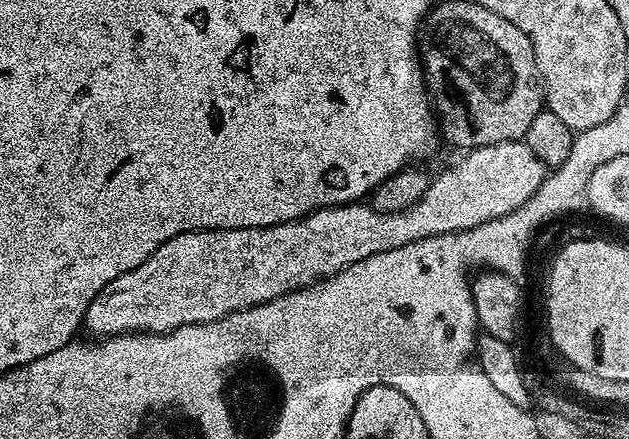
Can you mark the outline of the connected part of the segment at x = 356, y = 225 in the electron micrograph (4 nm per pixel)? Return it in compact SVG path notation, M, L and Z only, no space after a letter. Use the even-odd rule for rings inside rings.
M525 140L505 141L488 147L471 149L465 155L459 157L462 158L451 169L444 170L439 177L435 176L431 180L428 191L415 205L404 211L381 213L370 208L369 204L351 203L349 205L332 205L324 209L315 209L313 213L309 213L298 221L280 223L272 227L260 227L259 229L256 227L248 227L247 229L194 229L190 233L176 235L172 239L168 239L168 243L156 247L156 251L152 251L152 255L148 255L148 259L144 259L144 263L140 263L140 267L132 267L132 271L124 271L124 275L112 279L112 283L108 283L108 287L104 287L104 291L100 291L96 295L96 299L92 299L92 303L88 303L88 311L84 322L85 328L87 330L90 328L94 332L91 334L103 338L113 337L120 333L171 333L173 329L179 329L185 325L199 325L200 323L215 321L221 317L227 317L229 313L235 313L253 305L263 305L280 295L288 295L292 291L303 289L304 286L311 285L313 281L324 281L328 277L334 277L341 269L347 269L352 263L360 263L360 259L368 259L368 255L376 255L380 251L392 251L396 247L404 247L404 243L416 243L416 239L424 239L432 235L444 235L445 233L459 233L465 229L476 227L480 223L500 219L504 215L516 211L516 207L523 205L539 189L542 180L548 176L546 166L542 164L540 159L536 159L536 155L532 155L532 151L527 147Z

